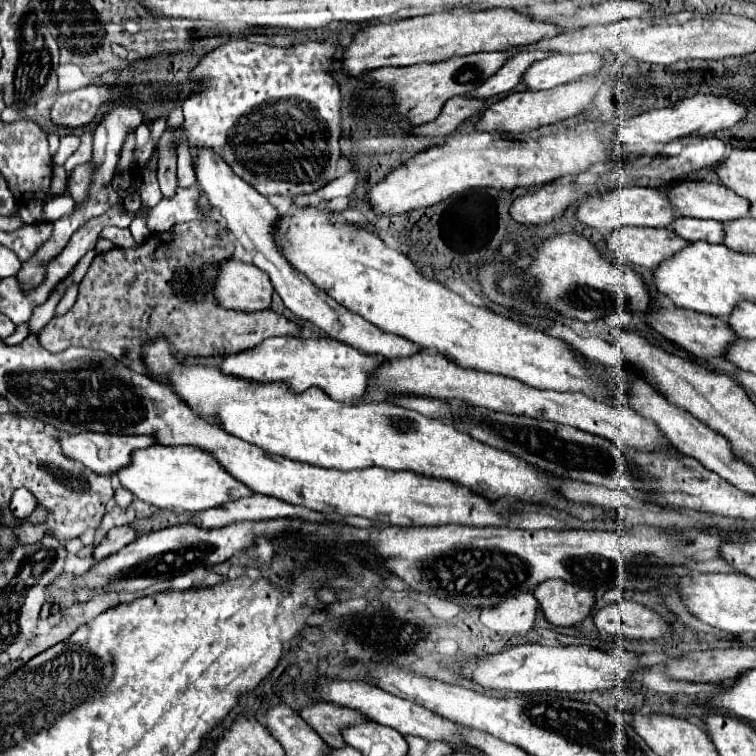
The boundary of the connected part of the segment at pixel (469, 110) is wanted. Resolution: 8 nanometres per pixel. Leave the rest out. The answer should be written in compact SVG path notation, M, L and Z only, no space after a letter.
M450 98L440 116L428 124L416 126L416 134L428 134L428 136L446 136L454 132L460 124L470 120L474 114L478 114L484 108L484 100L480 98Z

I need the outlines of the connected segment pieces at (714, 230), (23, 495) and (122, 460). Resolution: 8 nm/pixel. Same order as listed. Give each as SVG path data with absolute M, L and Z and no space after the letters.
M680 216L670 226L678 236L686 238L688 242L724 242L724 224L714 220L700 220L700 218L686 218Z
M20 488L14 492L12 502L10 502L10 510L18 516L18 518L26 518L30 516L30 512L34 512L36 508L36 498L32 494L28 494L26 488Z
M90 430L60 436L64 454L96 474L112 474L124 468L130 462L132 450L152 446L154 442L156 440L150 436L116 436Z

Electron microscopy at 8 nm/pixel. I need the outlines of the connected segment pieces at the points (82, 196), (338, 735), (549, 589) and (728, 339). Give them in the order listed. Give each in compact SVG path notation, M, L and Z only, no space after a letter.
M86 162L76 166L70 172L68 178L68 192L74 198L74 202L80 206L82 202L86 202L86 196L90 194L90 186L92 186L92 178L94 178L94 162Z
M316 702L300 712L300 716L328 742L332 748L344 748L346 742L342 738L342 730L352 724L362 724L368 718L354 708L344 708L328 702Z
M546 580L534 590L544 616L554 626L576 626L594 610L594 592L562 580Z
M660 308L652 310L648 316L650 326L660 332L664 338L680 344L684 350L698 358L722 358L726 356L726 350L730 348L732 342L736 342L738 336L734 336L730 324L722 318L698 314L694 310L682 310L682 308Z

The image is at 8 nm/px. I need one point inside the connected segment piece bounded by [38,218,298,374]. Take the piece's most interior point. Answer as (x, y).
(162, 287)

